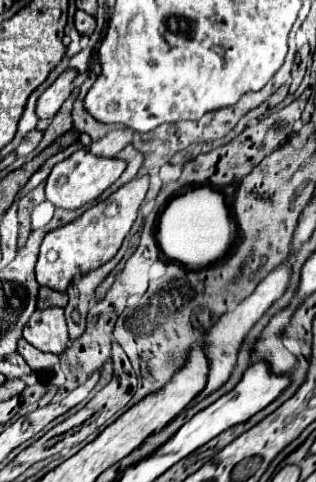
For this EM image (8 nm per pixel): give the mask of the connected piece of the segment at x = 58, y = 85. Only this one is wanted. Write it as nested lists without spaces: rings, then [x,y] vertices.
[[[64,70],[38,98],[36,102],[36,114],[38,118],[54,118],[54,114],[60,110],[62,102],[70,96],[72,92],[72,80],[74,80],[76,72],[74,70]]]

